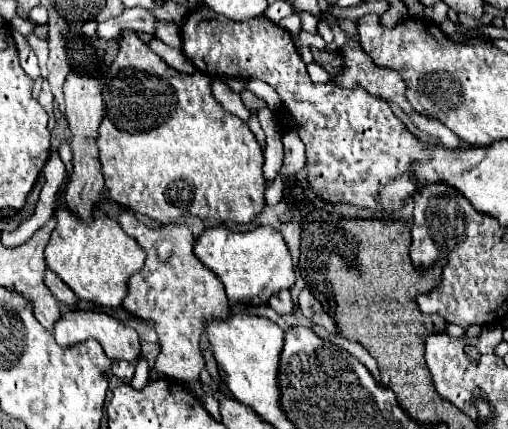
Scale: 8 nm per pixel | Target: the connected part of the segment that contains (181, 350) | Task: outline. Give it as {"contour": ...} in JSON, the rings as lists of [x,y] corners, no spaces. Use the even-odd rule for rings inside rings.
{"contour":[[[122,213],[118,217],[118,225],[146,251],[146,263],[142,271],[130,279],[130,293],[124,299],[122,309],[142,321],[152,321],[150,327],[156,331],[162,347],[154,363],[154,369],[158,373],[164,373],[166,377],[178,381],[198,381],[198,375],[204,369],[204,359],[198,347],[204,325],[212,319],[226,319],[230,315],[222,281],[210,269],[202,267],[202,263],[194,257],[194,235],[186,225],[150,229],[130,213]],[[162,239],[172,241],[172,251],[166,261],[158,257],[156,247]]]}

